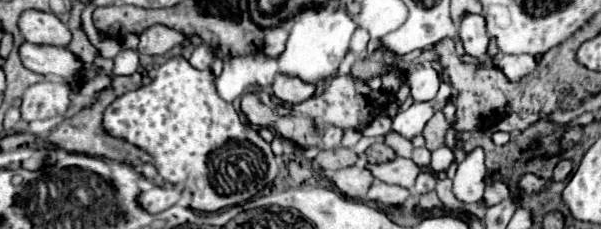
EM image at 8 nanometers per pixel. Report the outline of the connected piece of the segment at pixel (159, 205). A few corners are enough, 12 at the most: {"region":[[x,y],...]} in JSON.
{"region":[[153,187],[139,193],[137,203],[147,213],[161,213],[175,205],[181,191]]}

